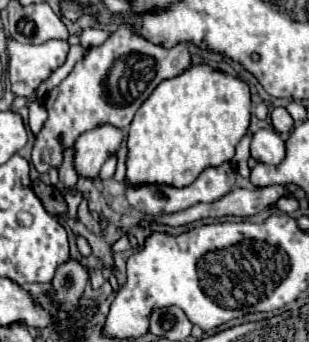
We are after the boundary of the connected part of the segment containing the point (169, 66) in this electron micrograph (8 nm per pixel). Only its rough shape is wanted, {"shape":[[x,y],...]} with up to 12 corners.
{"shape":[[120,26],[46,94],[40,174],[86,130],[128,130],[162,80],[190,66]]}

